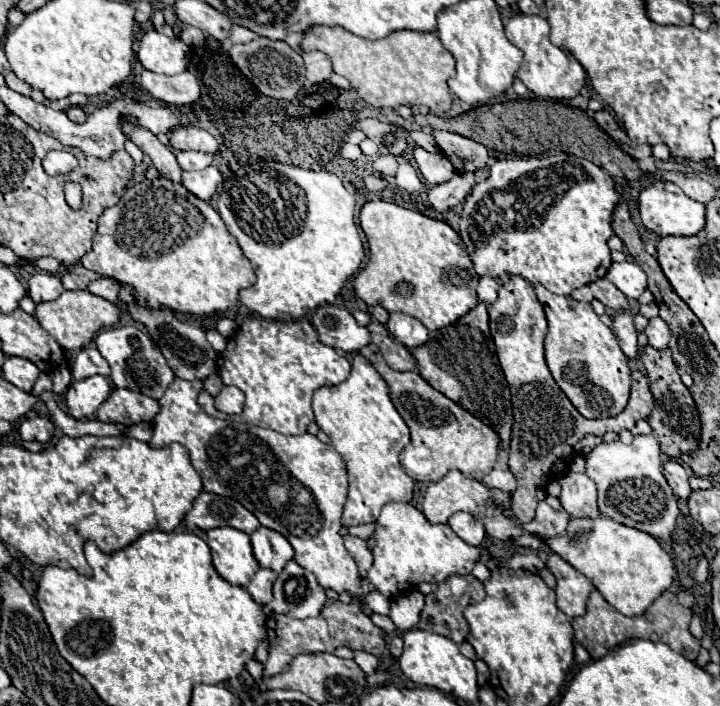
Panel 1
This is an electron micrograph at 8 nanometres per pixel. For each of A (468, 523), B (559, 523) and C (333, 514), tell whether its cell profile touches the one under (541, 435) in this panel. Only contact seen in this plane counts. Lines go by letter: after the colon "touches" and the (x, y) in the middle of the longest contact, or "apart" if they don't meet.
A: apart
B: touches (535, 512)
C: apart

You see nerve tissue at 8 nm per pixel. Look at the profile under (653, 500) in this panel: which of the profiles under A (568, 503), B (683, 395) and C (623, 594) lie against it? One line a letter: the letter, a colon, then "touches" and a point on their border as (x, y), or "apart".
A: touches (596, 491)
B: touches (659, 446)
C: touches (631, 527)

